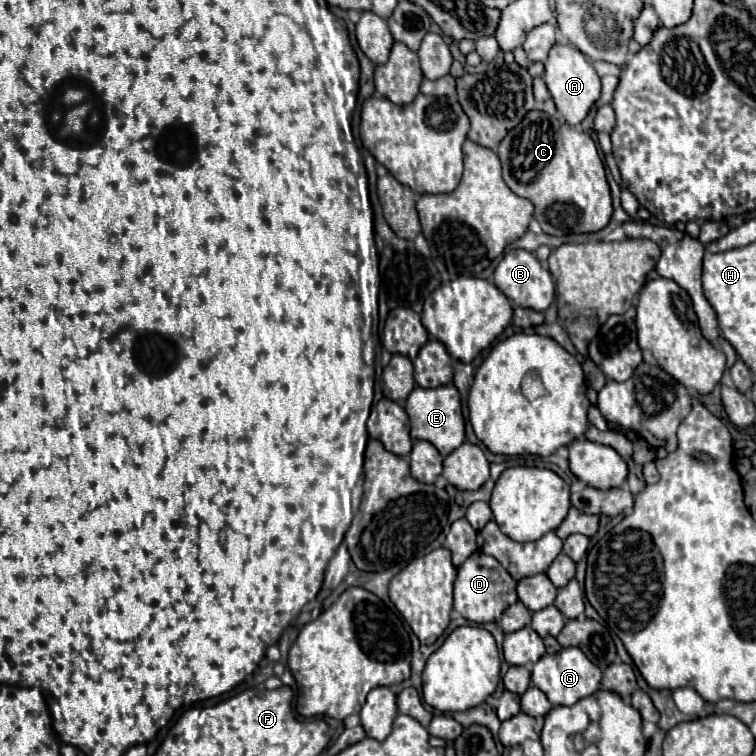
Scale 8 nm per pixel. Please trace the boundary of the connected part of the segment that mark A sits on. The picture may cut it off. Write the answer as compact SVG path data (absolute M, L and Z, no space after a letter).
M565 44L565 46L553 46L549 50L549 56L545 60L545 74L543 74L543 80L557 104L557 110L559 114L565 118L567 124L575 126L579 124L589 108L599 100L599 94L601 94L601 82L599 82L599 76L591 64L591 60L581 54L581 50L577 50L575 46L571 44Z

